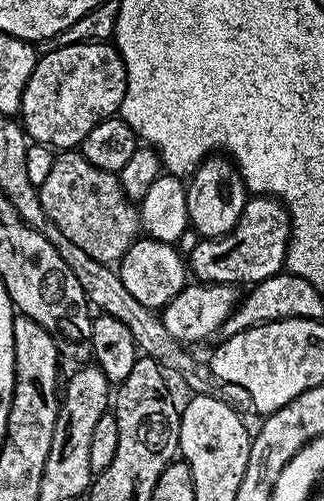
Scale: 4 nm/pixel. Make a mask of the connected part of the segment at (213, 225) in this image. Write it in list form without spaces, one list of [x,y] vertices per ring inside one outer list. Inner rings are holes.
[[[213,153],[202,160],[196,170],[191,172],[186,183],[186,213],[188,226],[196,231],[200,239],[218,239],[230,234],[242,217],[243,207],[249,201],[250,192],[244,186],[240,170],[231,158],[220,153]]]

